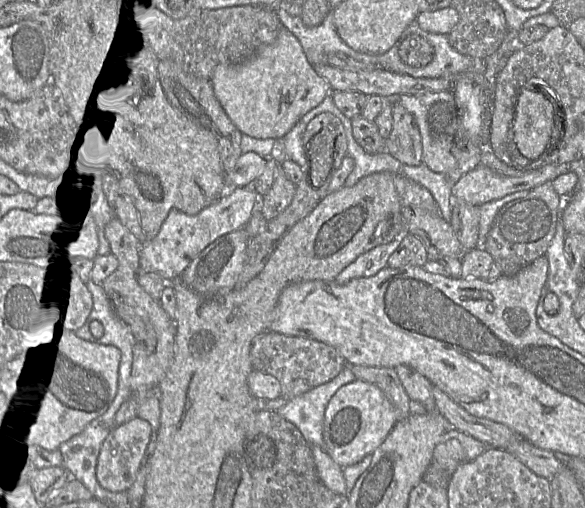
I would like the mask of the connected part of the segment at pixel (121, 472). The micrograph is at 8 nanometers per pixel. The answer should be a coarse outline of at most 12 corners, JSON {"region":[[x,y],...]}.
{"region":[[138,416],[103,441],[96,478],[111,492],[133,484],[150,441]]}

